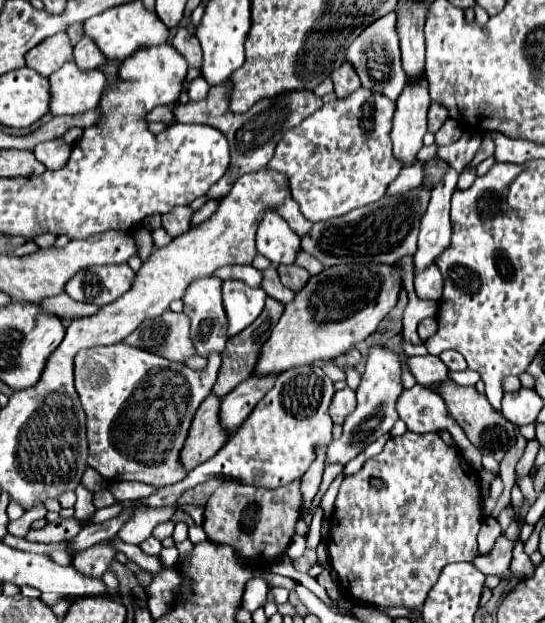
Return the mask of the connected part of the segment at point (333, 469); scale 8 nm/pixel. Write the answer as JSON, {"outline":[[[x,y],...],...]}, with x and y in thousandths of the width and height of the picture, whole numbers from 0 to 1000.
{"outline":[[[615,743],[596,748],[585,788],[578,796],[578,804],[574,804],[574,814],[571,814],[571,827],[563,827],[563,830],[560,830],[560,836],[571,836],[571,830],[574,830],[574,823],[578,823],[578,817],[582,817],[582,807],[587,806],[591,796],[600,788],[606,777],[613,772],[617,764],[629,756],[629,753],[631,748],[626,746],[624,743]]]}

